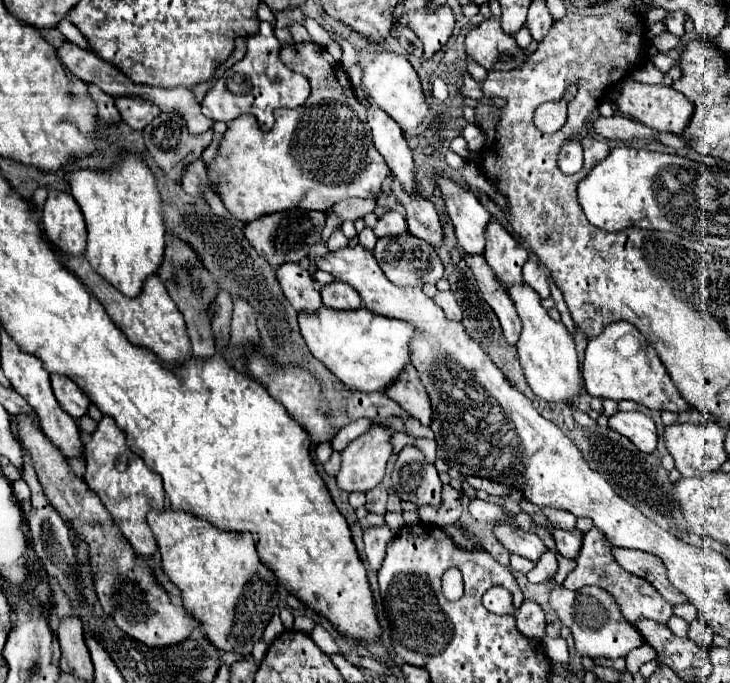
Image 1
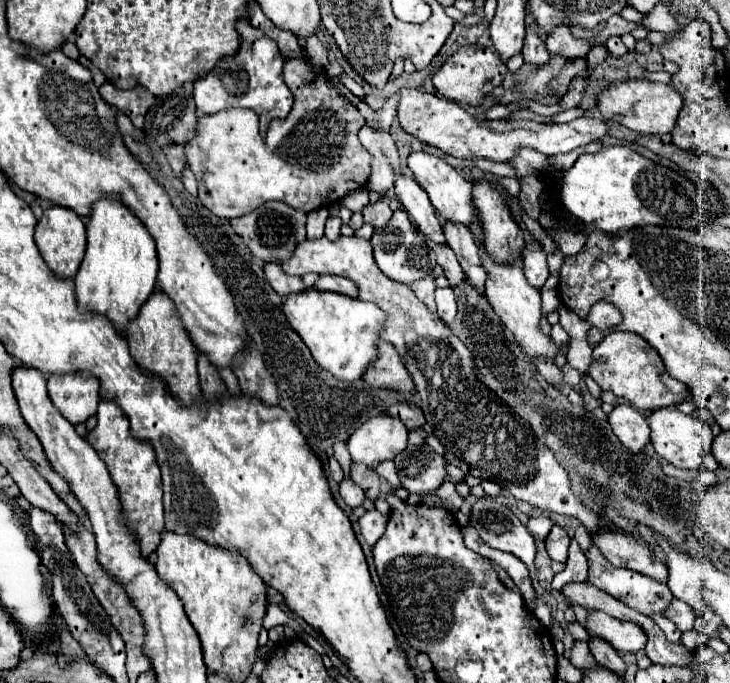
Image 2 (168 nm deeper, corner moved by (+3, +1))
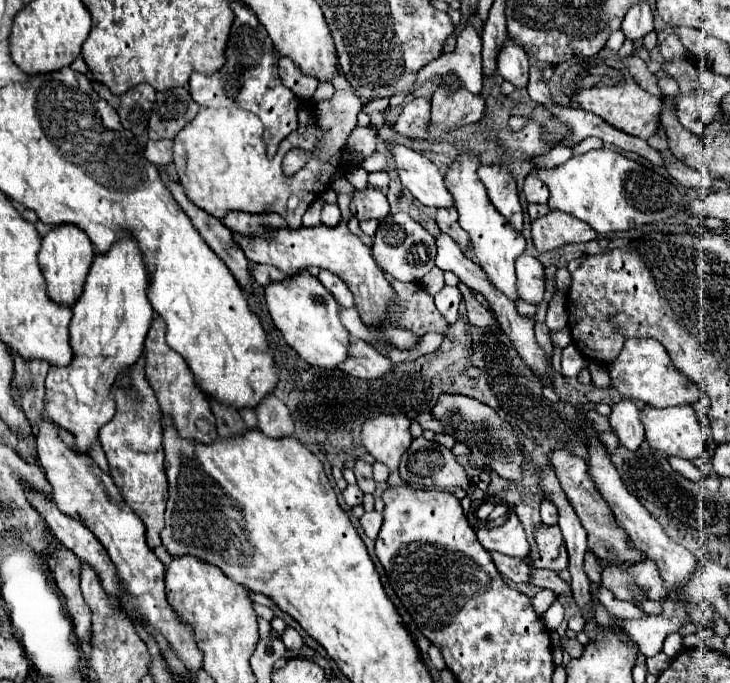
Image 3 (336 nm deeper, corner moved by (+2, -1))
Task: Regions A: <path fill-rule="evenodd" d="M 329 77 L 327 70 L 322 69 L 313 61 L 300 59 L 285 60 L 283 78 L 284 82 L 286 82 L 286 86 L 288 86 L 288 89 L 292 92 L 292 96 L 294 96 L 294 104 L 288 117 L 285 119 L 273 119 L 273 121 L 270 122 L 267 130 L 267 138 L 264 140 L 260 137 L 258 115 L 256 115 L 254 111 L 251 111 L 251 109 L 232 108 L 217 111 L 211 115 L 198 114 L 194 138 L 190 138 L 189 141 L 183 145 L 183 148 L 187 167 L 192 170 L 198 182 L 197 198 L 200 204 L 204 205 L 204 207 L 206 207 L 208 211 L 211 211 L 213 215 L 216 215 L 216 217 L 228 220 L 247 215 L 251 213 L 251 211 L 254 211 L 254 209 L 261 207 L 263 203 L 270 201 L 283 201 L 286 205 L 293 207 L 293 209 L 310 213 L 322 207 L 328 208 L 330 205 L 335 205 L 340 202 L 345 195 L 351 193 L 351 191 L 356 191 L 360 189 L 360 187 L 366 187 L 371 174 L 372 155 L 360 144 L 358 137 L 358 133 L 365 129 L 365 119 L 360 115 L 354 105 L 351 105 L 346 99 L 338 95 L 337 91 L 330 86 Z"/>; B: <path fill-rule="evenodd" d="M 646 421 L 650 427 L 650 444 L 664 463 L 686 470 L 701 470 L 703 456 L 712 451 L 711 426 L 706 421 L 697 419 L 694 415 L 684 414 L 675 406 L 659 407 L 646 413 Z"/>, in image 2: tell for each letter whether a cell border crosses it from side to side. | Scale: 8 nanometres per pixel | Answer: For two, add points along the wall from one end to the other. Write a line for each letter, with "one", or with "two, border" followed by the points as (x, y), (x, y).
A: one
B: one

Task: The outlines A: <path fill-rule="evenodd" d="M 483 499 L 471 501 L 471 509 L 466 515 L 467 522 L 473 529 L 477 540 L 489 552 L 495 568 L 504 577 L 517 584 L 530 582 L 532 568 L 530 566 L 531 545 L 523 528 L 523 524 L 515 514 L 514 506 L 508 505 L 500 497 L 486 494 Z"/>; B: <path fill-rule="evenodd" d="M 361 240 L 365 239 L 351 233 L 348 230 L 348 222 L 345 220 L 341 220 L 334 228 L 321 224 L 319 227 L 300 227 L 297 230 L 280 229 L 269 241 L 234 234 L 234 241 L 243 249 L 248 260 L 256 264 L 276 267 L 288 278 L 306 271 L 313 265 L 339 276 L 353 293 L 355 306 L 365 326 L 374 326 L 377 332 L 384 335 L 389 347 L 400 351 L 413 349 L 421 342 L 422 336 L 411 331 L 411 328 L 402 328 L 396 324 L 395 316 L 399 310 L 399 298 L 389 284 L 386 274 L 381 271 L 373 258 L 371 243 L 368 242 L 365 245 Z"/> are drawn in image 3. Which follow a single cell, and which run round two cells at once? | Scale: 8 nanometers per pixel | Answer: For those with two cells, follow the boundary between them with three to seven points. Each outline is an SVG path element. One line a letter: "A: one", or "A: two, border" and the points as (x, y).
A: two, border (489, 552), (496, 550), (510, 556), (528, 559)
B: one

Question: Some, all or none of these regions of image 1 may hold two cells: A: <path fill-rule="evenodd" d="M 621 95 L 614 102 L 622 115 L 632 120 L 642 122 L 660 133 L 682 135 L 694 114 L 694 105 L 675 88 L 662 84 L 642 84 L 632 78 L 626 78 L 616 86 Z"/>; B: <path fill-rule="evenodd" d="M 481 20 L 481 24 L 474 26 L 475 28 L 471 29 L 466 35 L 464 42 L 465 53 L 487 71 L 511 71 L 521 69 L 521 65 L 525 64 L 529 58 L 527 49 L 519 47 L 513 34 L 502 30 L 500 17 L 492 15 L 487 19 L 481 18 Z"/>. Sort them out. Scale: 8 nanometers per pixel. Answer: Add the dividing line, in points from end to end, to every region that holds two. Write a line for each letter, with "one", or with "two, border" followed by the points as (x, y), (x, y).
A: one
B: one

